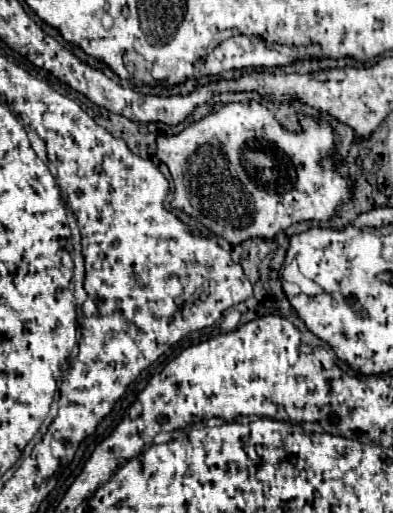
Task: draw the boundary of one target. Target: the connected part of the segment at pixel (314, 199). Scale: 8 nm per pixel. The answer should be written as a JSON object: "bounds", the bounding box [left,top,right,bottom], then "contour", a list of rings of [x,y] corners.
{"bounds":[158,101,352,245],"contour":[[[248,101],[248,103],[230,103],[230,105],[218,105],[216,111],[204,119],[200,119],[198,123],[192,123],[188,125],[182,133],[178,135],[172,135],[172,137],[164,137],[160,135],[158,137],[158,159],[162,159],[170,173],[172,173],[172,179],[174,179],[174,201],[172,201],[172,207],[174,209],[180,209],[192,217],[196,217],[204,227],[208,227],[212,233],[224,237],[226,241],[230,241],[232,245],[244,241],[244,239],[250,239],[250,237],[266,237],[266,239],[272,239],[278,231],[282,231],[284,227],[296,223],[296,221],[310,221],[310,219],[330,219],[336,209],[348,201],[352,197],[352,191],[350,191],[350,183],[340,177],[336,171],[324,171],[322,165],[320,165],[320,159],[330,155],[332,151],[332,137],[334,137],[334,131],[328,127],[328,123],[318,123],[316,119],[308,119],[304,117],[302,119],[302,125],[304,125],[304,133],[286,133],[274,119],[274,115],[262,107],[260,103],[254,103],[254,101]]]}

